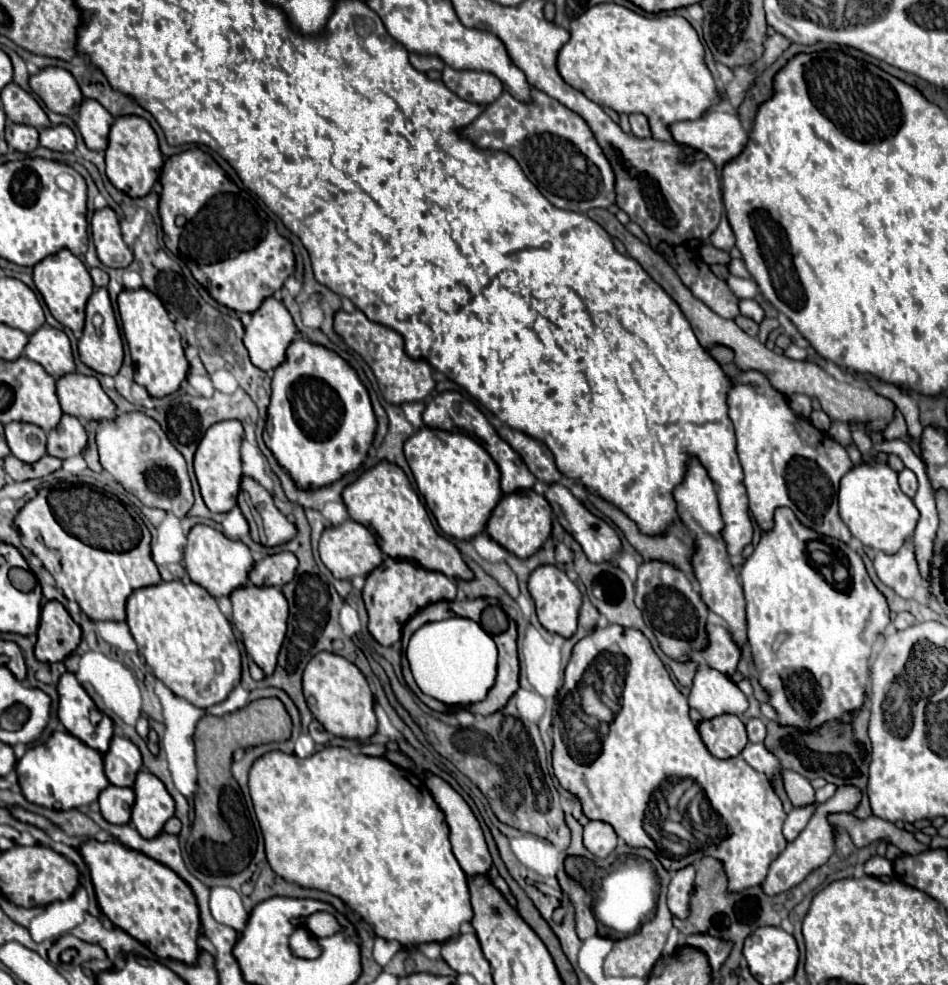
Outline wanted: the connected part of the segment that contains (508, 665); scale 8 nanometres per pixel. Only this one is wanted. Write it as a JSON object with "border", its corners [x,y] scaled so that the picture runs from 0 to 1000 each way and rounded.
{"border":[[[538,630],[538,637],[523,645],[523,655],[527,659],[525,669],[525,693],[519,697],[517,706],[500,718],[502,726],[519,726],[521,722],[527,722],[534,718],[536,710],[546,702],[546,657],[544,657],[544,632]]]}

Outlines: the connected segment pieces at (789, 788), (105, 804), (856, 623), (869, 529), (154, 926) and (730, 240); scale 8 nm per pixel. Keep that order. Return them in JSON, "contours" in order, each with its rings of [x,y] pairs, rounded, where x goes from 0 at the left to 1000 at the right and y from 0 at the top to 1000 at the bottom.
{"contours":[[[[827,781],[825,791],[827,791],[827,799],[829,799],[829,805],[831,805],[835,817],[846,819],[846,817],[859,813],[857,797],[846,787],[842,787],[842,785],[833,783],[833,781]]],[[[114,797],[105,805],[105,809],[103,809],[108,829],[114,836],[120,836],[120,838],[133,838],[133,836],[137,836],[141,813],[143,813],[143,807],[141,807],[139,801],[120,799],[120,797]]],[[[821,515],[816,519],[814,537],[802,539],[800,553],[781,574],[781,590],[787,606],[789,653],[802,683],[802,693],[812,702],[812,716],[821,722],[823,734],[844,738],[846,742],[859,742],[859,738],[873,730],[899,730],[901,722],[911,716],[920,657],[939,632],[937,610],[920,592],[909,565],[895,553],[888,553],[895,568],[897,590],[895,598],[886,600],[854,574],[850,563],[850,551],[854,547],[867,547],[867,543],[846,533],[833,515]]],[[[922,462],[916,468],[909,466],[905,472],[899,472],[899,476],[886,486],[884,511],[886,525],[895,533],[897,541],[911,553],[932,561],[947,559],[954,547],[964,541],[970,523],[962,507],[949,498],[947,480],[941,478],[935,470],[926,468]]],[[[95,852],[86,856],[84,864],[95,880],[103,919],[122,941],[143,955],[154,957],[169,974],[188,974],[190,978],[209,976],[211,925],[207,911],[194,892],[175,878],[131,860],[129,856],[103,856]]],[[[762,220],[757,232],[749,239],[749,247],[762,255],[770,255],[774,251],[774,239],[772,239],[772,232],[770,232],[766,220]]]]}

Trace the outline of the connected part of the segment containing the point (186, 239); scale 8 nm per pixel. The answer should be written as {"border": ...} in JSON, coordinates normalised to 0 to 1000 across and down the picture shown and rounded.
{"border":[[[198,151],[175,161],[169,186],[169,220],[175,237],[173,247],[184,259],[192,261],[205,283],[222,297],[226,306],[245,316],[268,318],[281,302],[287,302],[300,291],[300,285],[310,277],[310,257],[306,245],[291,235],[289,224],[274,212],[270,200],[245,186],[219,155]]]}

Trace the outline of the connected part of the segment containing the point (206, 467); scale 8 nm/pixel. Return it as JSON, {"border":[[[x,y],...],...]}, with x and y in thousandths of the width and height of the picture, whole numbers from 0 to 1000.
{"border":[[[230,427],[226,429],[209,450],[205,462],[205,480],[211,492],[213,507],[217,515],[226,521],[238,521],[249,513],[249,503],[253,496],[255,474],[253,474],[253,448],[255,448],[255,429],[253,427]]]}

